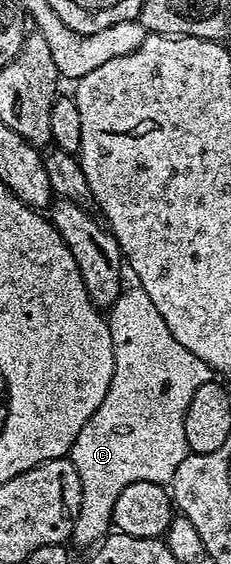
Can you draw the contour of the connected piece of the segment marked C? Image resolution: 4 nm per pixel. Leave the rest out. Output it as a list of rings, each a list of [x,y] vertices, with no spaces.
[[[128,288],[121,289],[118,300],[107,311],[106,321],[112,337],[112,379],[106,388],[102,404],[98,404],[98,408],[90,416],[90,420],[86,420],[82,432],[78,432],[78,440],[74,440],[70,451],[70,461],[72,467],[76,469],[75,481],[80,482],[80,507],[74,510],[74,517],[70,522],[70,538],[71,541],[76,541],[78,545],[89,546],[89,548],[95,547],[109,533],[112,526],[114,504],[118,504],[118,496],[122,496],[122,488],[139,482],[171,483],[174,472],[178,472],[178,464],[182,464],[182,460],[190,453],[186,444],[186,428],[184,427],[184,417],[186,416],[186,408],[190,404],[190,396],[194,396],[194,392],[198,387],[213,381],[214,378],[214,371],[205,362],[198,360],[194,356],[194,352],[186,352],[186,348],[182,348],[182,344],[178,344],[178,340],[174,340],[174,335],[170,332],[170,328],[166,328],[166,320],[162,320],[161,313],[158,312],[158,308],[154,308],[154,304],[150,301],[150,296],[146,296],[144,290],[139,288],[133,288],[133,290],[128,290]]]

